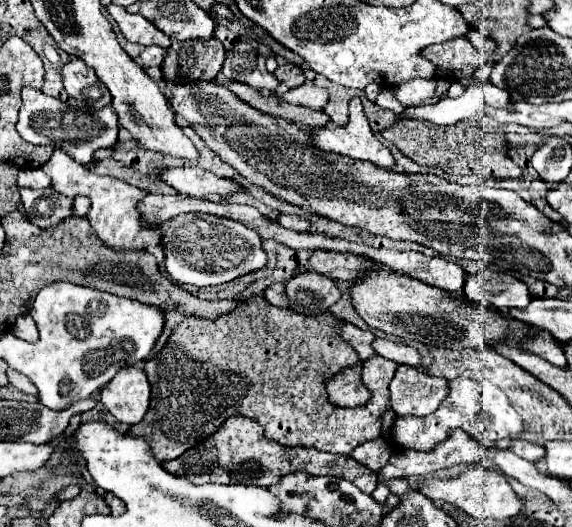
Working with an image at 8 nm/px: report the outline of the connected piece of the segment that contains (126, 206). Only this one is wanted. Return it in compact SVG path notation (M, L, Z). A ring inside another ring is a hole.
M55 149L51 159L41 165L41 169L53 179L53 189L57 193L63 193L67 197L87 195L91 199L91 211L89 211L89 223L95 229L95 233L113 249L143 249L145 245L157 245L161 239L159 227L157 229L143 229L141 227L141 215L137 211L137 203L147 195L145 191L119 181L109 175L97 175L91 173L87 167L79 165L73 157L69 157L65 151Z

